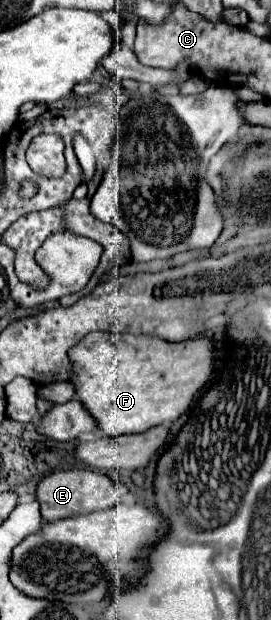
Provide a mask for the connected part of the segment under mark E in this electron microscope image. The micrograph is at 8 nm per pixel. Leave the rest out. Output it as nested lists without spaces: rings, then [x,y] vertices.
[[[77,468],[77,470],[69,470],[69,472],[53,472],[37,484],[37,500],[41,506],[41,518],[45,522],[111,508],[115,502],[121,500],[123,494],[127,494],[125,486],[115,484],[105,474],[85,470],[85,468]]]

